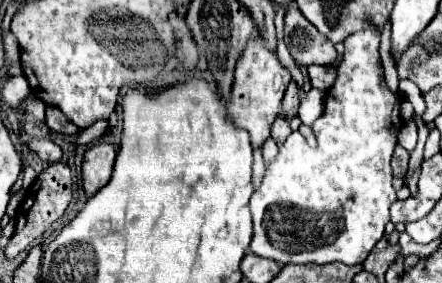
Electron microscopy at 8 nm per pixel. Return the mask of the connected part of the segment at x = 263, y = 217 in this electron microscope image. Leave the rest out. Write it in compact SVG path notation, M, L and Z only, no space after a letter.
M365 17L367 27L355 31L345 39L345 53L337 65L337 79L327 91L323 115L311 125L317 137L317 149L311 149L299 131L293 131L287 141L279 147L279 155L269 163L267 173L259 191L251 197L253 215L253 239L251 253L273 259L281 265L289 263L333 263L341 261L347 265L359 265L367 259L371 249L385 235L389 221L389 205L397 199L391 185L391 157L397 145L401 123L401 99L385 85L383 65L379 57L379 29Z

